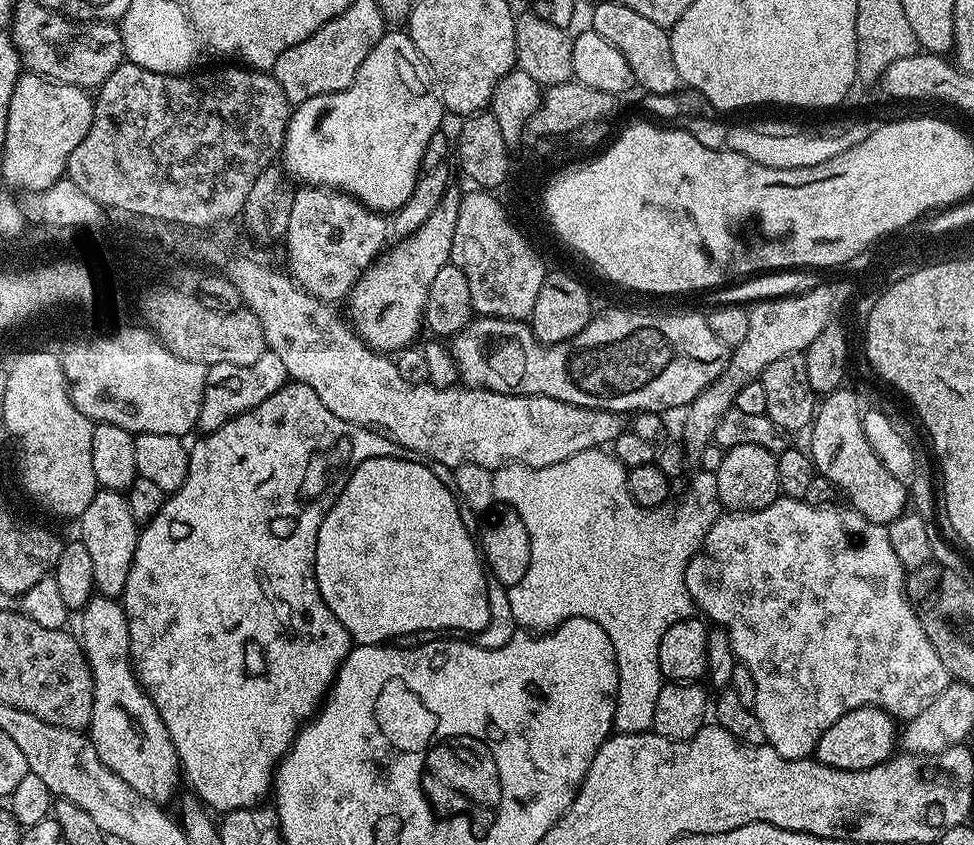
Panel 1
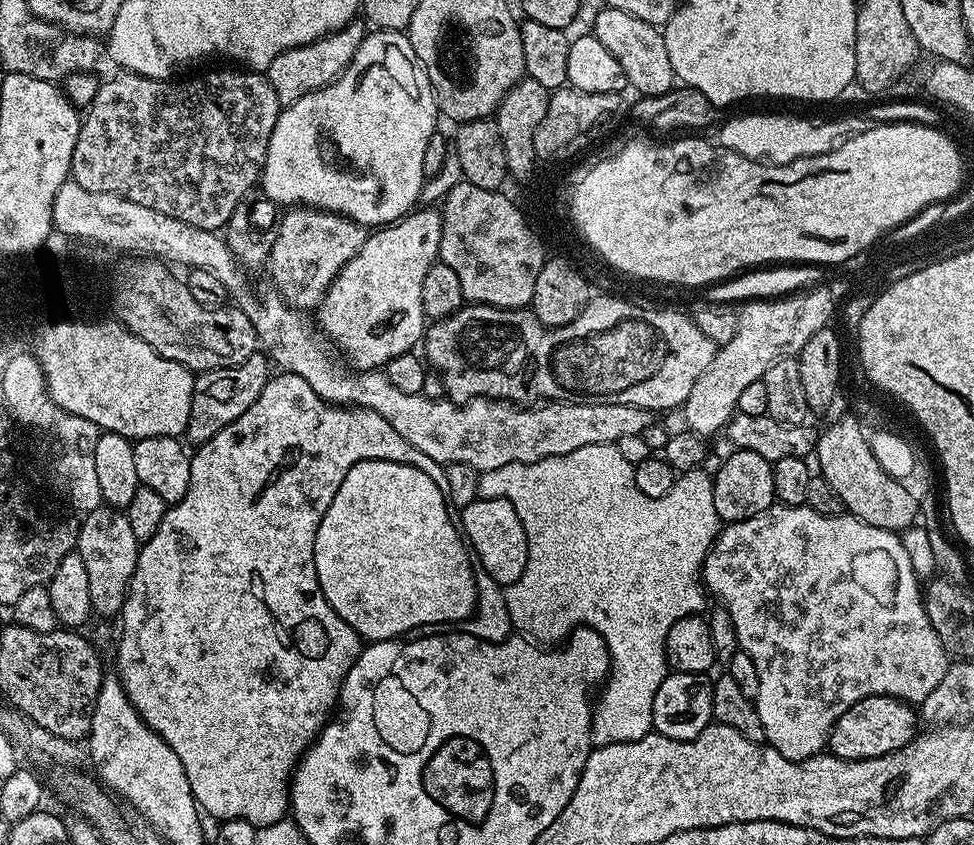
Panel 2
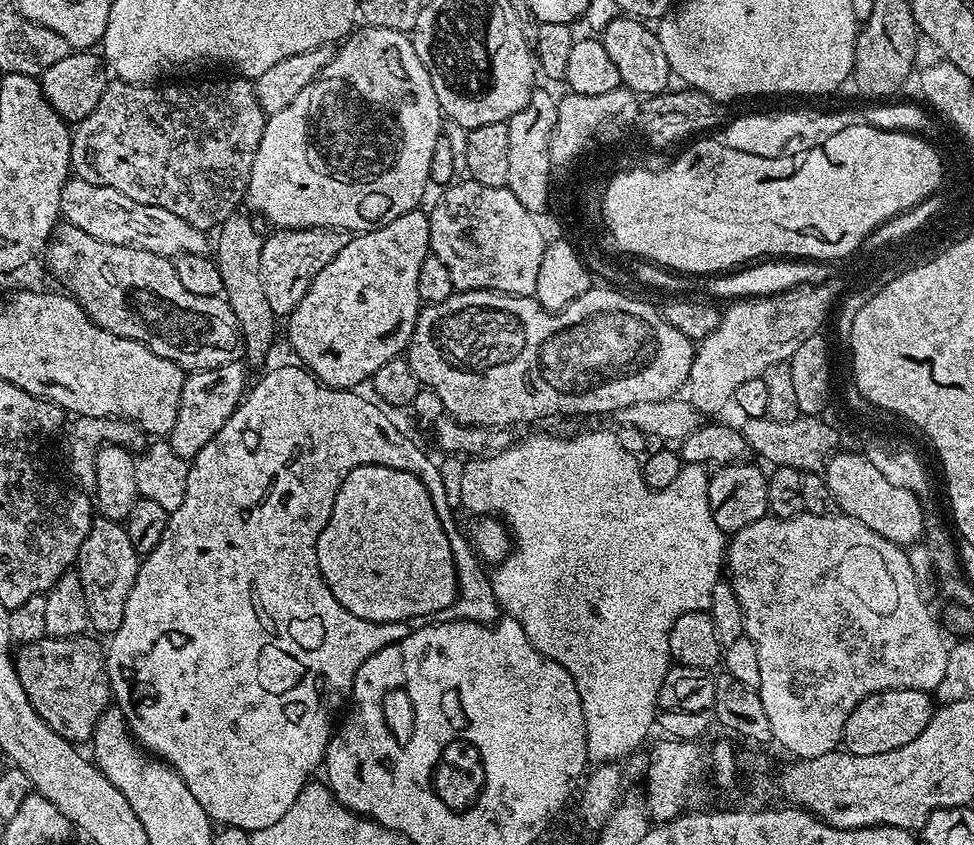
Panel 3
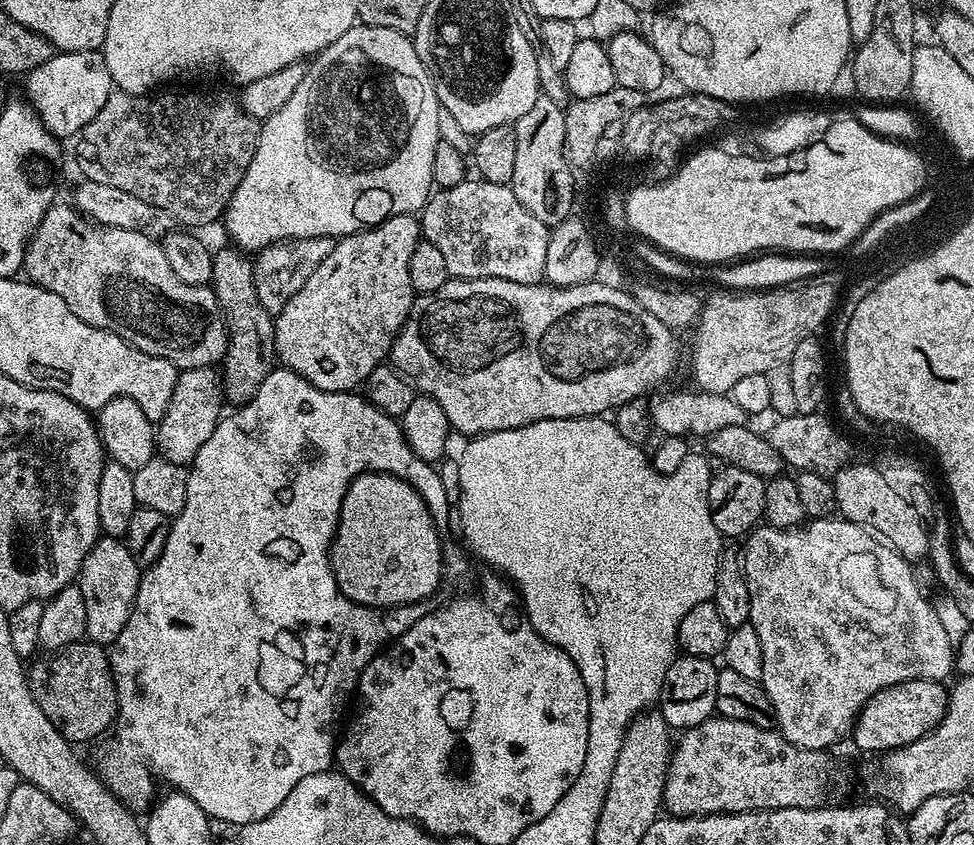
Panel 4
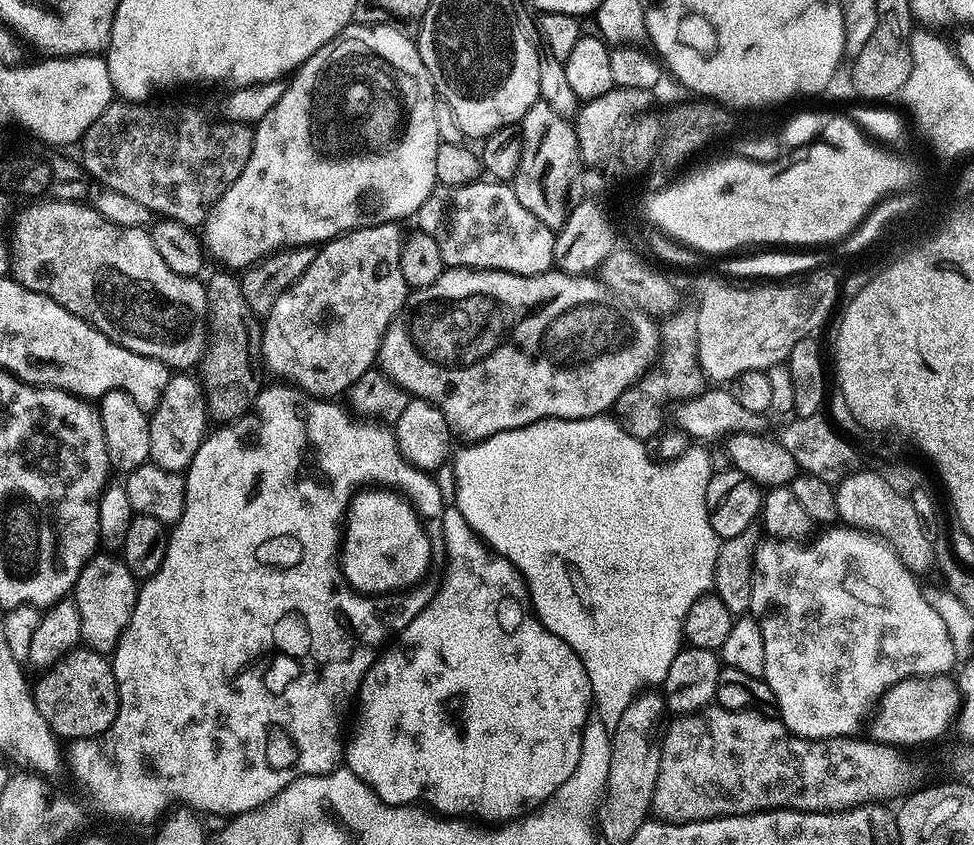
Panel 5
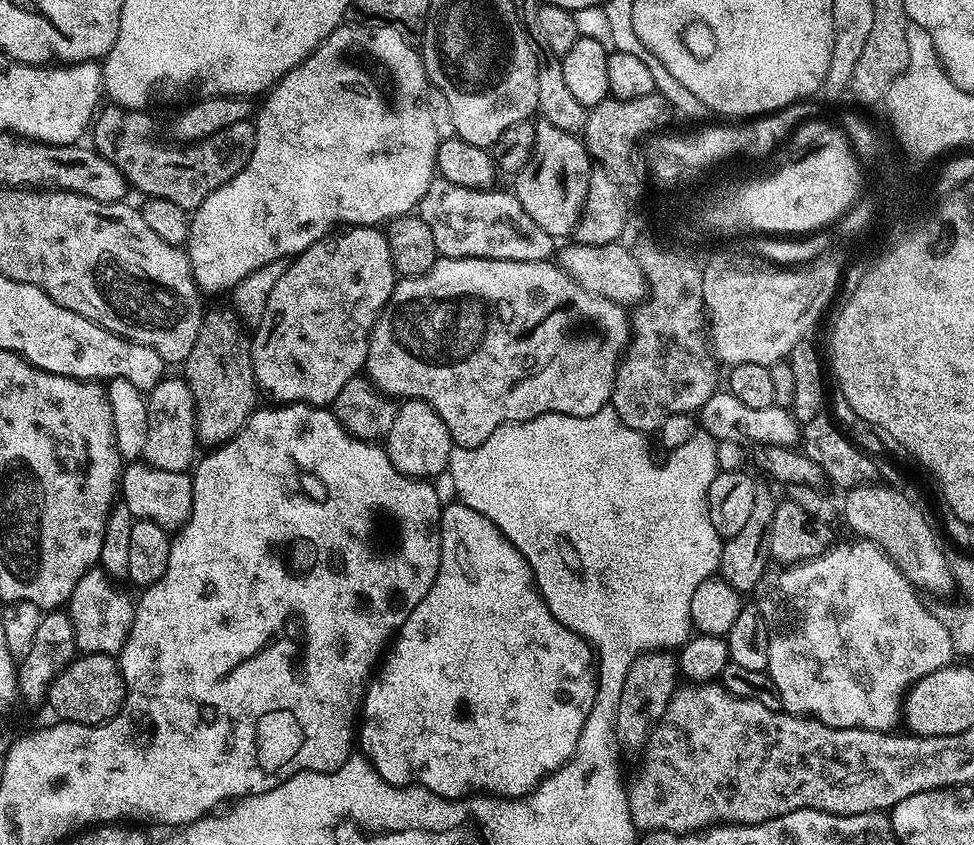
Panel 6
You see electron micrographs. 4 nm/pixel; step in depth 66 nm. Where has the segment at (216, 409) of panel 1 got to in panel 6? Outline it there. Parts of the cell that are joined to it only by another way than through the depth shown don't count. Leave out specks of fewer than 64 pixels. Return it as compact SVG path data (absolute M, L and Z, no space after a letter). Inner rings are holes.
M165 378L157 382L147 393L148 429L143 459L158 470L188 472L197 459L196 407L190 386L182 378Z

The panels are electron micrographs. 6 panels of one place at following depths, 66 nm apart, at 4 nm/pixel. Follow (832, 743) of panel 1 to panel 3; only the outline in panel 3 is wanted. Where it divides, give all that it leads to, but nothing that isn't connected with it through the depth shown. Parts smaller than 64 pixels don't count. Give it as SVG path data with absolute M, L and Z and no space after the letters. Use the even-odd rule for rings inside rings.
M895 688L885 692L875 692L862 702L858 702L850 718L846 718L843 747L855 756L886 754L886 750L898 750L898 746L914 742L914 738L918 738L918 734L926 730L933 711L933 697L922 690Z

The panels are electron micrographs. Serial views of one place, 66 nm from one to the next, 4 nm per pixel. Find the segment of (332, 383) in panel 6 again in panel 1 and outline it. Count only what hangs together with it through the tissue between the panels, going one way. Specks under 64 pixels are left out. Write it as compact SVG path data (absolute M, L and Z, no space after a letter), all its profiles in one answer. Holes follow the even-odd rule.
M459 191L445 192L442 202L434 206L434 214L430 214L430 218L426 218L418 230L396 242L400 244L392 244L357 278L350 293L350 324L369 348L381 354L396 354L409 347L415 341L412 339L422 331L430 284L452 258L454 222L458 222L460 197Z

